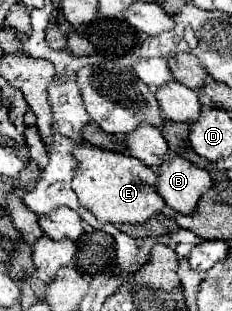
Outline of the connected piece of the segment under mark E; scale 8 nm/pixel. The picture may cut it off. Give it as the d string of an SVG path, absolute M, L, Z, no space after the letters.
M77 145L73 149L73 159L77 161L73 191L77 193L81 207L89 209L99 221L115 225L145 223L165 207L165 201L155 191L157 175L135 157L127 157L93 145Z

